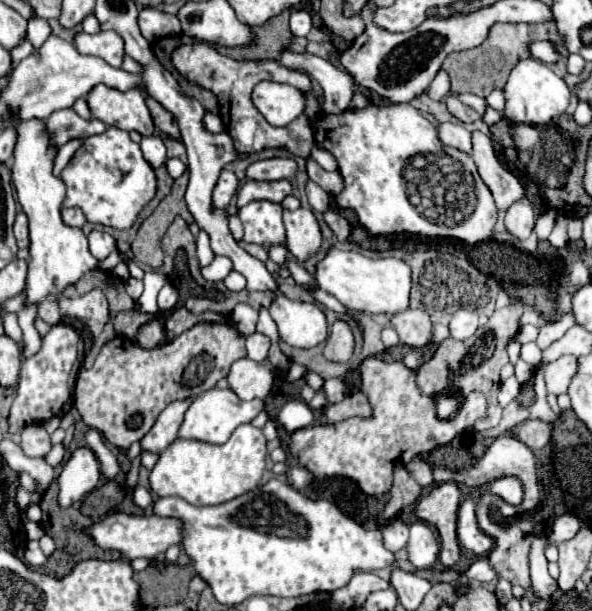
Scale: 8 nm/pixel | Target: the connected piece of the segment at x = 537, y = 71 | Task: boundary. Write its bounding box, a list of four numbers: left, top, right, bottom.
[504,58,570,124]

